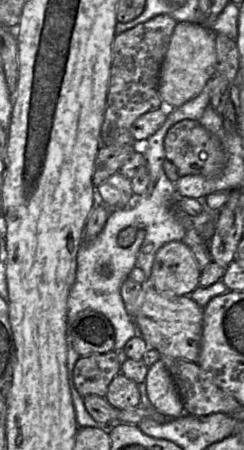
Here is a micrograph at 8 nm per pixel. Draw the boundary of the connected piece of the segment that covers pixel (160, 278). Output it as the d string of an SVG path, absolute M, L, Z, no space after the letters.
M171 241L156 252L148 284L161 293L191 295L199 287L202 269L183 241Z

